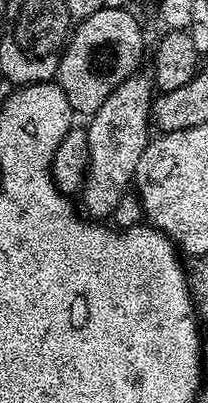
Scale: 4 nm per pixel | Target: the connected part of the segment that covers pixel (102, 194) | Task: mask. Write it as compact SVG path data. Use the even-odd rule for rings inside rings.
M134 73L124 79L87 123L89 173L79 192L79 199L85 202L84 214L97 221L108 220L130 190L137 174L139 157L143 157L151 141L149 127L155 84L148 74L141 74Z

